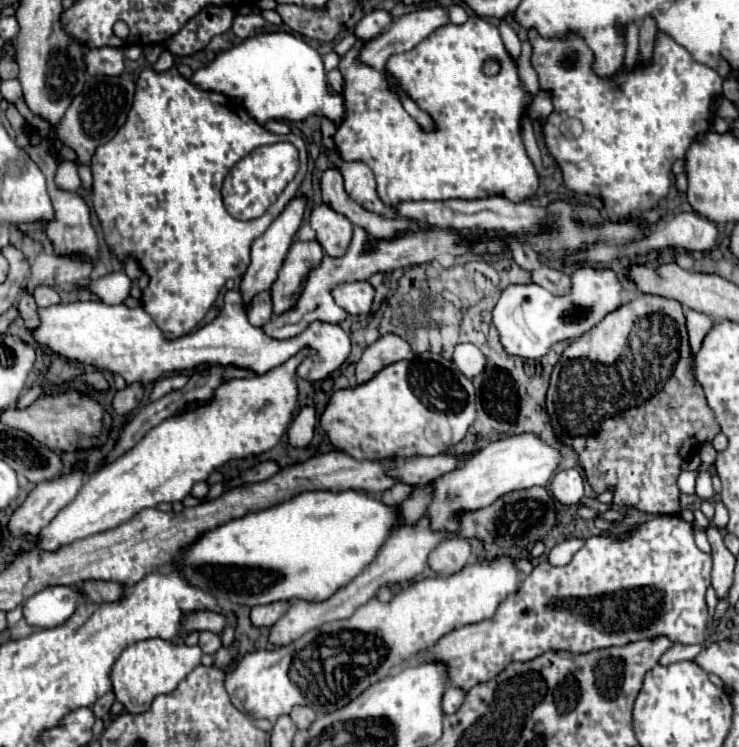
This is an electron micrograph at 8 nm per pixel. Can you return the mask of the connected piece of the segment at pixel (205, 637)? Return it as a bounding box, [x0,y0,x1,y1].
[199,631,221,655]

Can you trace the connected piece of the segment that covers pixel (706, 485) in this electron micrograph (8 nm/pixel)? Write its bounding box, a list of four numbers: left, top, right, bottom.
[695,471,713,501]

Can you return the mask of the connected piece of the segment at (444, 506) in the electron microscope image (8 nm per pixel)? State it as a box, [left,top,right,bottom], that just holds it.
[429,433,561,527]

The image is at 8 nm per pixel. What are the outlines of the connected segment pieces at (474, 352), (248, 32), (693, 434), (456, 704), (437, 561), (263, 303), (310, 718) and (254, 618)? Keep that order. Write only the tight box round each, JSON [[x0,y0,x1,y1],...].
[[453,343,485,377],[231,13,265,39],[547,293,721,515],[443,685,465,713],[429,539,471,575],[247,291,273,327],[291,707,315,731],[251,601,289,627]]

